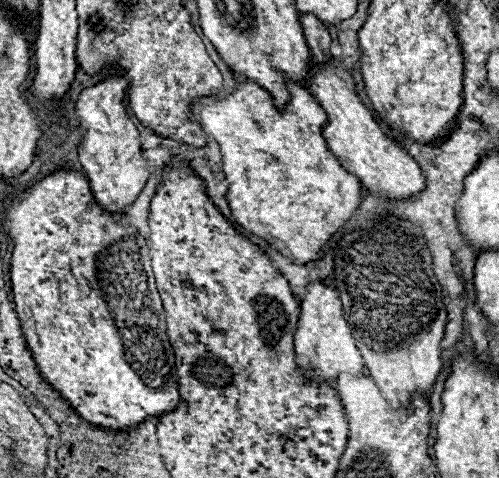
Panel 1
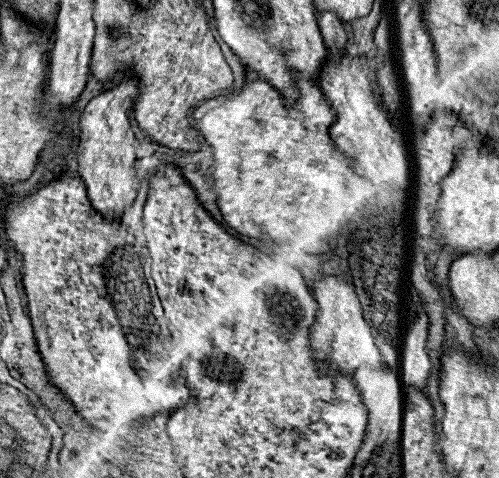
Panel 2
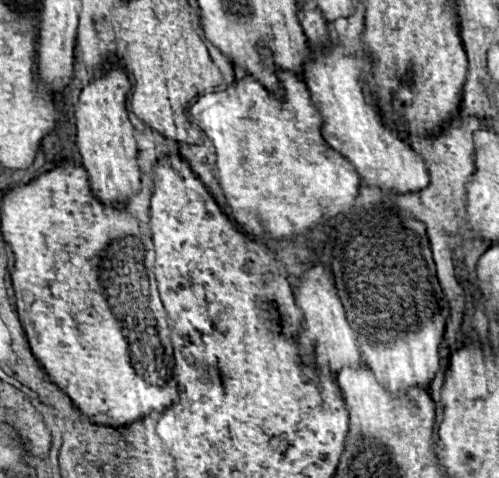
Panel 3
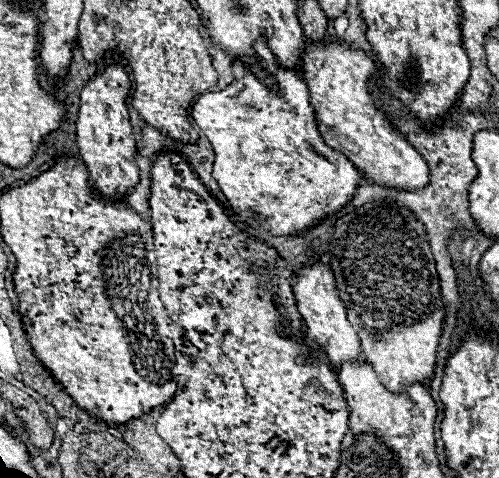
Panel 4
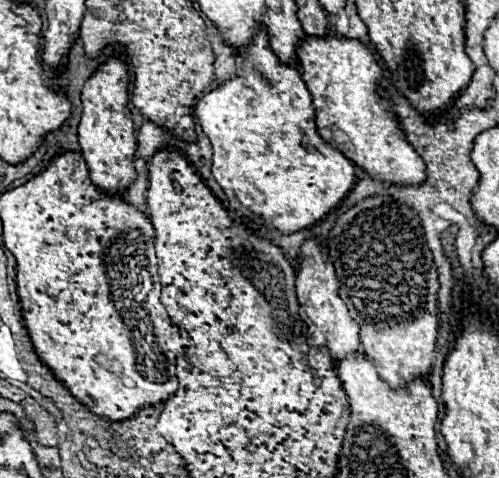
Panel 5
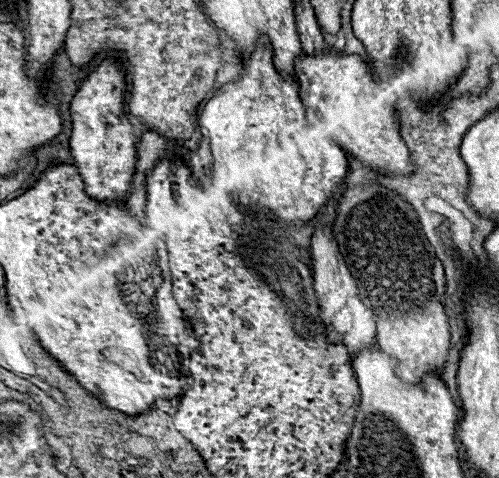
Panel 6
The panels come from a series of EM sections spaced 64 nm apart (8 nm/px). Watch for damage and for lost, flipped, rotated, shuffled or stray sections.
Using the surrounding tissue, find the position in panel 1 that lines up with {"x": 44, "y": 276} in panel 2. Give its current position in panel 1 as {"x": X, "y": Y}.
{"x": 32, "y": 268}

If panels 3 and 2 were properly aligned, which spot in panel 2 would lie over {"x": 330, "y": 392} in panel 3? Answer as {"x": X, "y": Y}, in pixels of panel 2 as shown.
{"x": 347, "y": 387}

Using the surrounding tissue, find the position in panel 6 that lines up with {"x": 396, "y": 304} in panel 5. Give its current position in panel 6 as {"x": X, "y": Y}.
{"x": 409, "y": 300}

